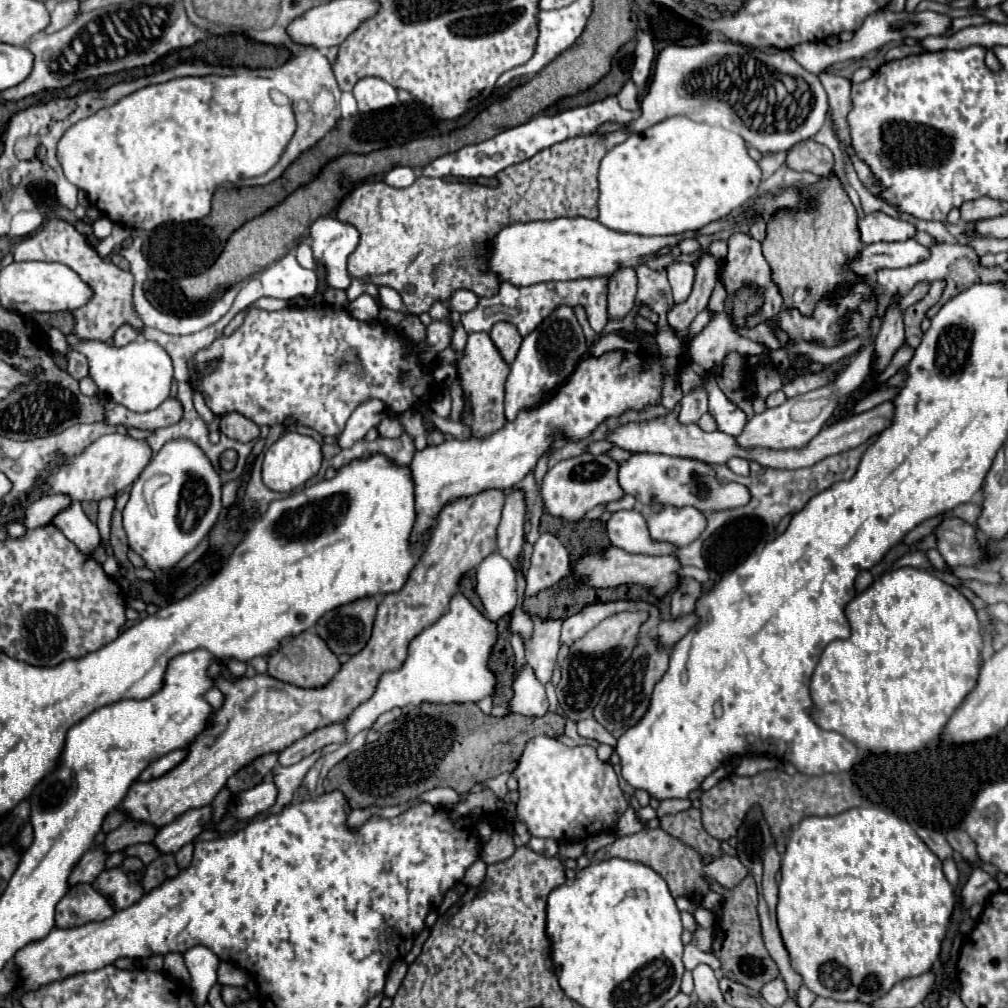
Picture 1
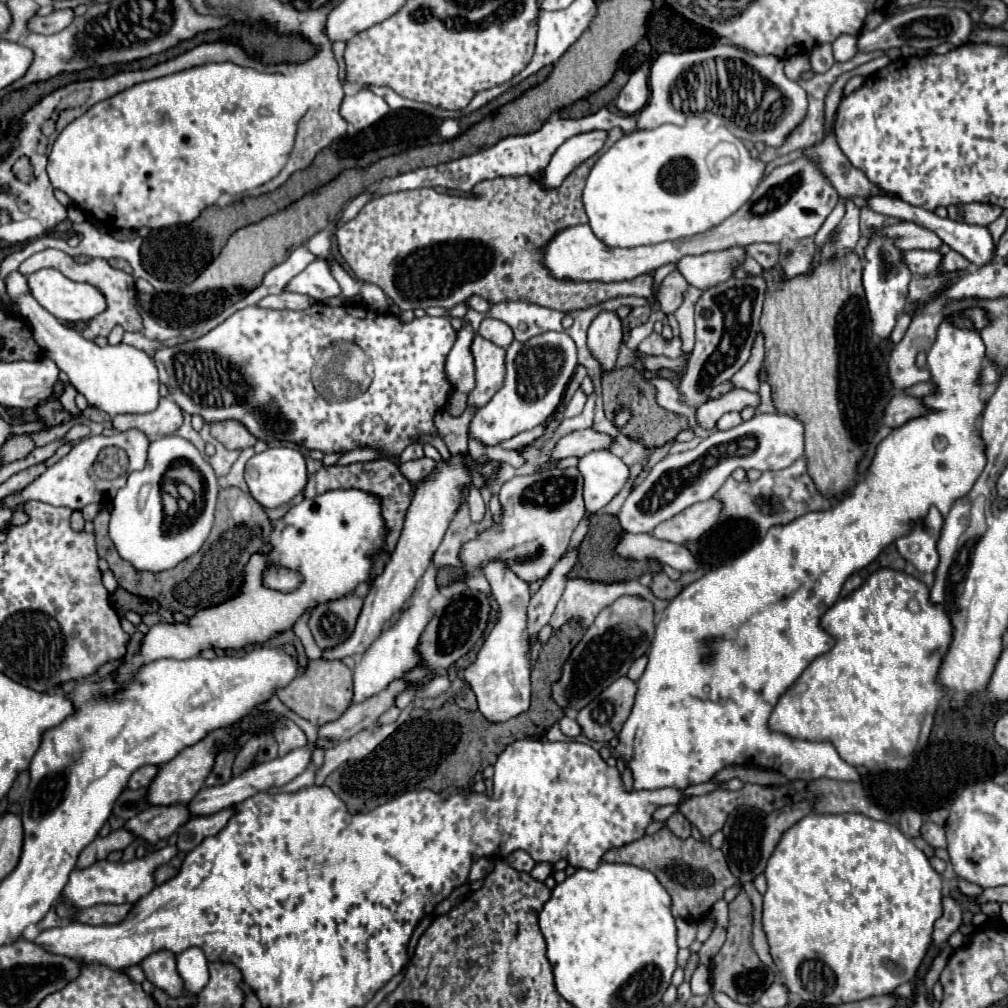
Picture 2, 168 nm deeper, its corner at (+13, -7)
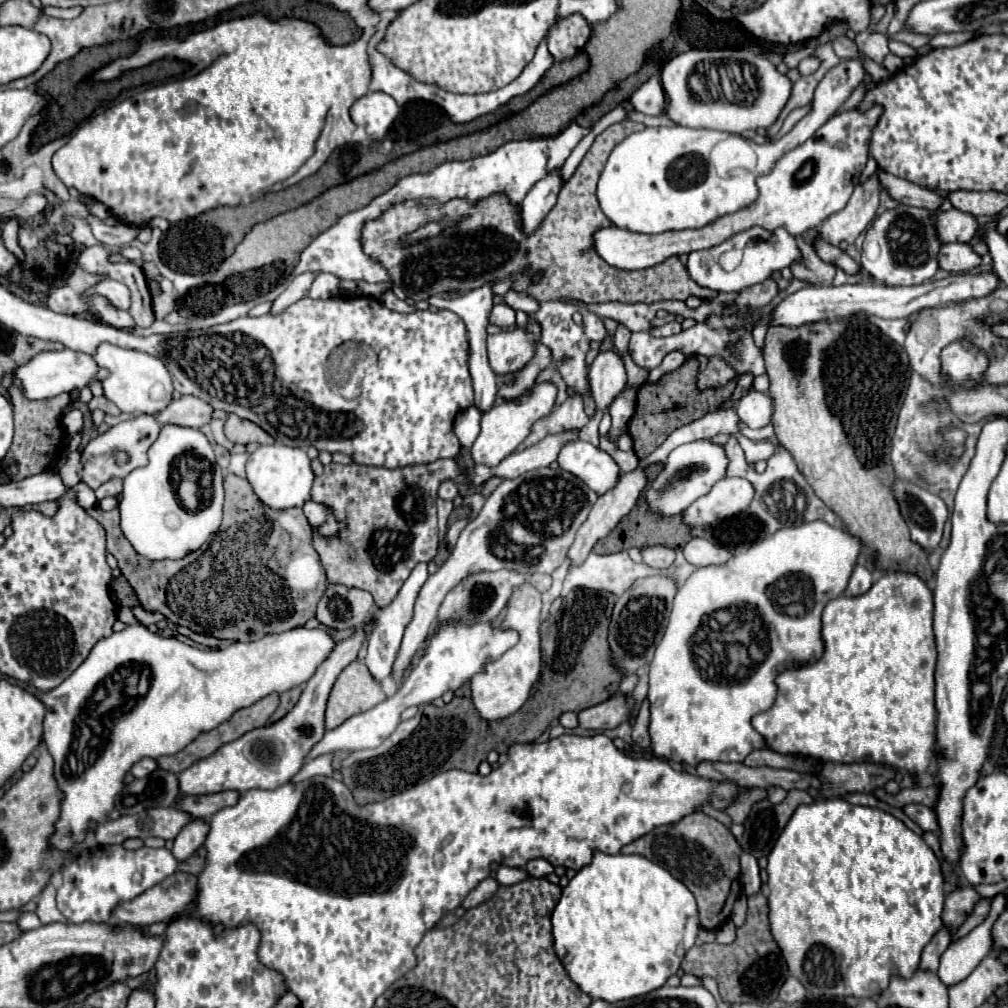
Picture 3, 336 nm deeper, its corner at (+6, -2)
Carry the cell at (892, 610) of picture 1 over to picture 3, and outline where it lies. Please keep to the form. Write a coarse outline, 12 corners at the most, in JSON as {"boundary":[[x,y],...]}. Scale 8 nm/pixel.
{"boundary":[[931,590],[825,604],[765,746],[917,778],[935,748]]}

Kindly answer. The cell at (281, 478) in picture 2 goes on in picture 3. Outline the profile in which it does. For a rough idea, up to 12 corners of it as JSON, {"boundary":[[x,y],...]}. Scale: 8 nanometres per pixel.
{"boundary":[[259,446],[245,468],[273,510],[311,500],[313,470],[301,448]]}

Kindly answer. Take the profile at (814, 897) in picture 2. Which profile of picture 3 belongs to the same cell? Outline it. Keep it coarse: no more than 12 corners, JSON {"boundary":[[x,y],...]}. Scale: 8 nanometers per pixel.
{"boundary":[[801,804],[769,925],[815,996],[911,978],[941,862],[893,814]]}

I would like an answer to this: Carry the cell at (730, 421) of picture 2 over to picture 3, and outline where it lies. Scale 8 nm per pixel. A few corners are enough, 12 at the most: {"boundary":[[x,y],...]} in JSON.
{"boundary":[[749,390],[737,414],[749,428],[763,428],[773,416],[773,398]]}

